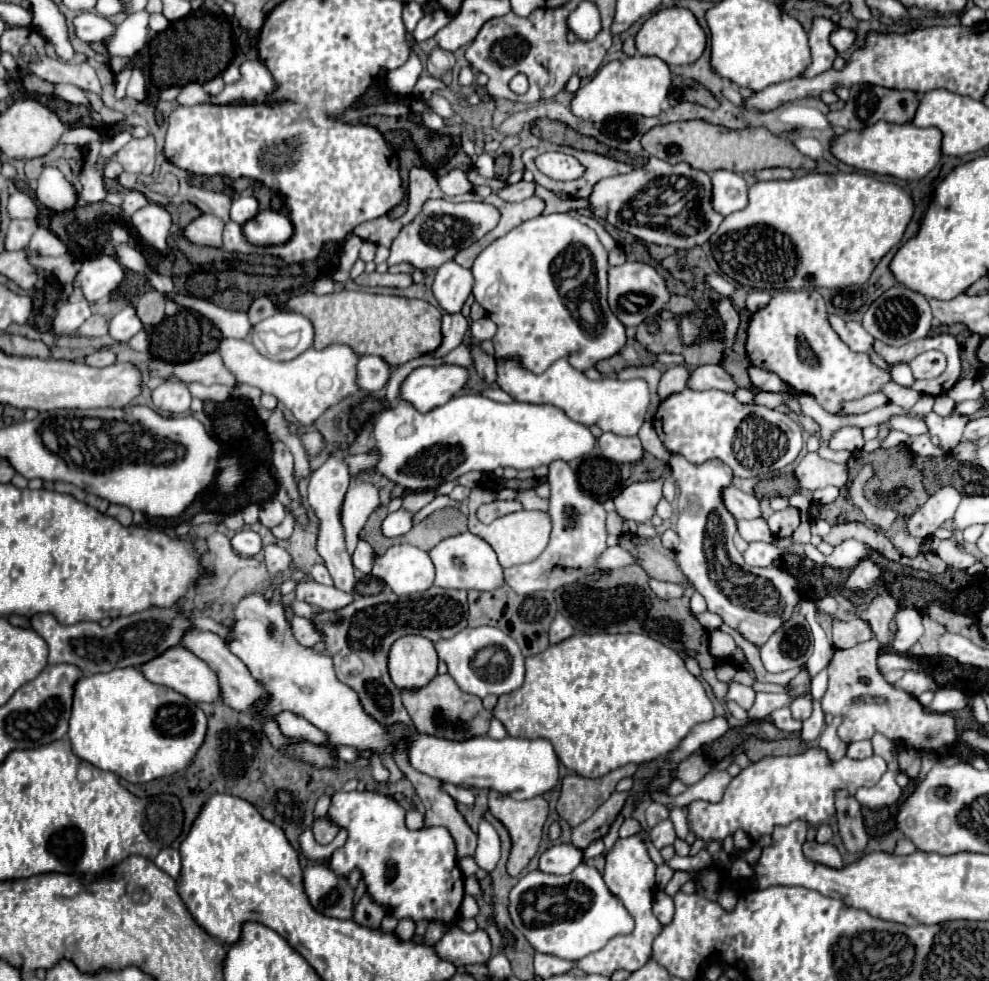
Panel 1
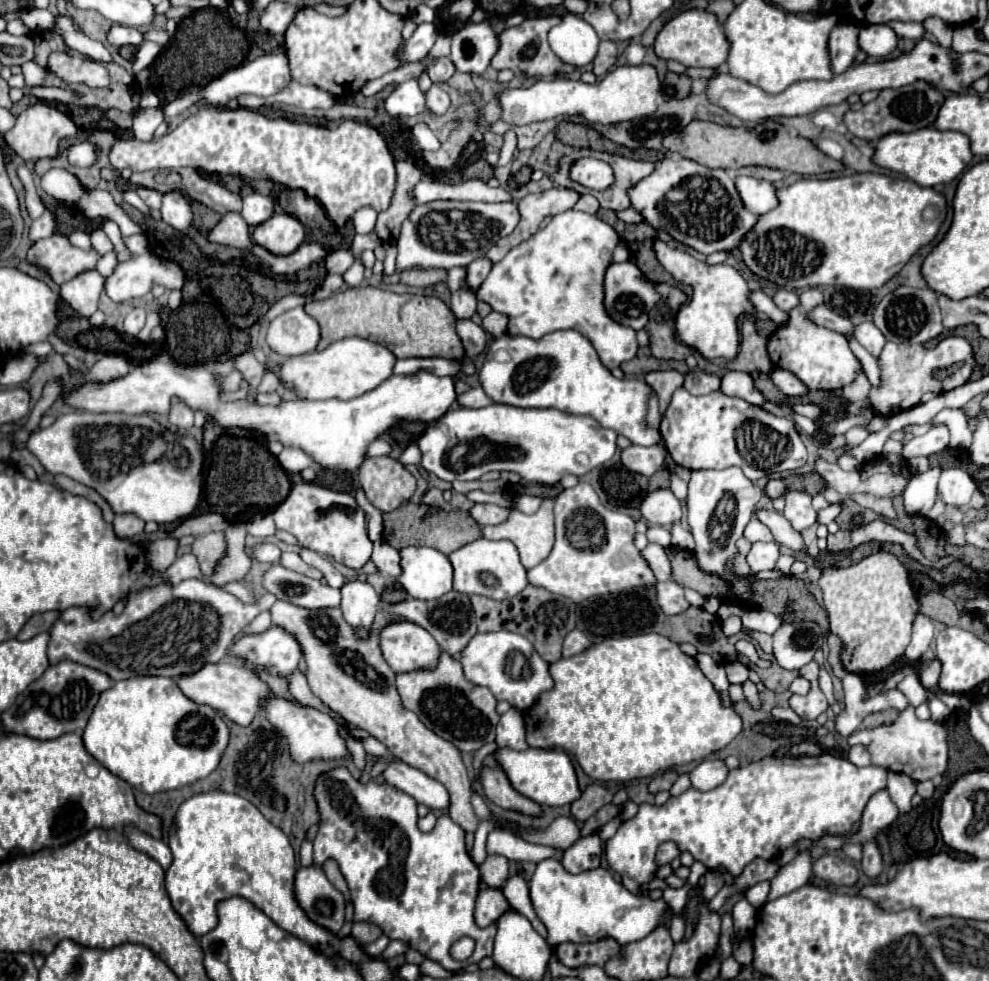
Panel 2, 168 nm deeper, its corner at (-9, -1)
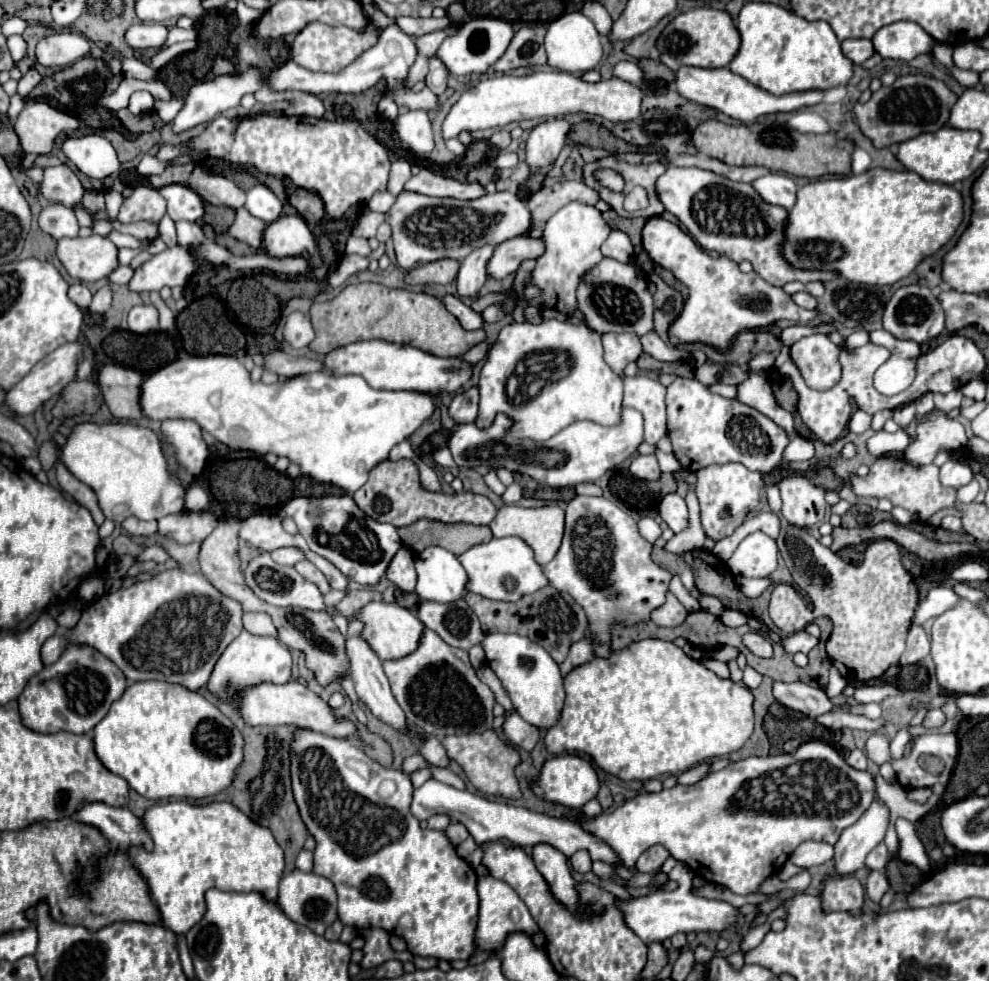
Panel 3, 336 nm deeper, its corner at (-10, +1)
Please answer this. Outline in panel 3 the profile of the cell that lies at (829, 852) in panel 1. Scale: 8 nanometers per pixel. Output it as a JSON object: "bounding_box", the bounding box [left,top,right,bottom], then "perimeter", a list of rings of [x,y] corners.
{"bounding_box":[821,875,865,915],"perimeter":[[[851,875],[831,877],[825,883],[825,889],[821,893],[821,909],[825,913],[845,911],[851,915],[861,915],[863,913],[863,901],[865,901],[865,889]]]}

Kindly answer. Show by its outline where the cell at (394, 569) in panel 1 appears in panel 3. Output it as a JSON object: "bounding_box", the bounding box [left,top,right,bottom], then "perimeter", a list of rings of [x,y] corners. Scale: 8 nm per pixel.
{"bounding_box":[415,547,467,603],"perimeter":[[[427,547],[415,555],[419,575],[415,593],[421,601],[451,603],[467,595],[467,573],[459,557],[443,547]]]}

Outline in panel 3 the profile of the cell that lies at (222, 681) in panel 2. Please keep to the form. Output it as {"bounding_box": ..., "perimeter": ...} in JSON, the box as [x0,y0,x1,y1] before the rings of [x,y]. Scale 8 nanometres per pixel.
{"bounding_box":[235,681,357,739],"perimeter":[[[289,681],[283,685],[273,683],[261,683],[259,687],[251,687],[247,691],[241,691],[241,701],[235,703],[243,711],[243,719],[249,725],[297,725],[311,731],[325,733],[329,737],[341,737],[341,739],[355,739],[357,727],[353,721],[345,717],[337,717],[335,711],[325,703],[317,693],[301,685],[299,681]]]}

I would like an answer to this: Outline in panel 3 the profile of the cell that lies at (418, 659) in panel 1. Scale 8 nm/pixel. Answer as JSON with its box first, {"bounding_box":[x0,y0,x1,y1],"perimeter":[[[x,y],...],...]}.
{"bounding_box":[351,601,423,659],"perimeter":[[[371,601],[357,609],[351,617],[359,619],[363,623],[361,637],[369,643],[369,647],[379,655],[379,659],[401,659],[403,655],[409,655],[419,645],[419,635],[423,633],[423,623],[415,617],[413,611],[391,605],[383,601]]]}

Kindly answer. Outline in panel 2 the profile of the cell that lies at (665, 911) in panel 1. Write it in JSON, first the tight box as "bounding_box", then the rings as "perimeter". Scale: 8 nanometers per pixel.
{"bounding_box":[670,915,686,943],"perimeter":[[[674,915],[672,921],[670,921],[670,935],[672,935],[672,939],[674,939],[676,943],[682,941],[684,931],[686,931],[686,921],[684,921],[684,917],[682,917],[682,915]]]}

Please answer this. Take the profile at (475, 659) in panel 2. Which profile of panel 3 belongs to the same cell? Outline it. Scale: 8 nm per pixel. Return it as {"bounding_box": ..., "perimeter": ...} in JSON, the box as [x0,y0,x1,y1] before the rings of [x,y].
{"bounding_box":[483,633,563,729],"perimeter":[[[491,633],[485,635],[483,641],[489,667],[501,679],[501,685],[509,693],[517,713],[531,725],[539,729],[549,729],[557,725],[563,709],[563,677],[559,673],[559,665],[553,657],[535,641],[521,637],[521,635],[507,635],[507,633]]]}

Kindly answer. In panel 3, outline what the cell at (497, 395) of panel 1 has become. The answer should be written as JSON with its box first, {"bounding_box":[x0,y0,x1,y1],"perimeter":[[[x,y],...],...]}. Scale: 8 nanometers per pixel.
{"bounding_box":[449,387,479,425],"perimeter":[[[471,387],[463,393],[457,393],[449,405],[449,415],[457,425],[473,423],[477,415],[477,403],[479,403],[479,393],[477,387]]]}

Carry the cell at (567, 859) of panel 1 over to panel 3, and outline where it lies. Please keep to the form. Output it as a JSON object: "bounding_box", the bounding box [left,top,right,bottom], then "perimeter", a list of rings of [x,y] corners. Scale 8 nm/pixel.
{"bounding_box":[569,851,591,873],"perimeter":[[[577,851],[573,857],[569,857],[569,861],[571,861],[573,871],[577,871],[577,873],[591,871],[591,857],[587,855],[587,851]]]}

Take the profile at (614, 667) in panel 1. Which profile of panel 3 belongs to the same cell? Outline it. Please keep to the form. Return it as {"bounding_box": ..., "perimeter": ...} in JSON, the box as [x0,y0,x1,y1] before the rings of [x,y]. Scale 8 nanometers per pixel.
{"bounding_box":[545,639,753,781],"perimeter":[[[661,639],[637,641],[637,643],[633,643],[627,649],[615,651],[607,659],[595,657],[591,663],[585,663],[583,667],[577,667],[575,671],[571,671],[565,677],[565,693],[567,693],[567,699],[565,699],[565,707],[563,707],[561,719],[545,735],[547,751],[551,755],[563,755],[563,753],[573,753],[573,751],[587,753],[595,761],[597,767],[601,767],[607,773],[617,775],[623,781],[633,781],[633,779],[647,781],[647,779],[653,779],[653,777],[663,775],[663,773],[671,773],[671,775],[683,773],[683,771],[687,771],[687,769],[691,769],[691,767],[695,767],[699,763],[705,763],[705,759],[723,757],[723,755],[729,755],[733,751],[739,751],[745,745],[745,741],[751,737],[751,733],[753,733],[753,693],[751,693],[751,689],[745,687],[743,683],[735,683],[731,679],[717,677],[713,671],[705,669],[701,663],[697,663],[691,657],[687,657],[677,645],[667,643],[667,641],[661,641]]]}

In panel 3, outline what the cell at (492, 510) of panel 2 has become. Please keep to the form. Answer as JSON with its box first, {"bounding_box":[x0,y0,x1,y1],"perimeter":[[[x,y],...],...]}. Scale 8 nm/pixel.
{"bounding_box":[353,459,497,527],"perimeter":[[[411,459],[383,461],[371,469],[367,483],[353,493],[357,507],[379,523],[391,523],[395,527],[407,527],[419,519],[441,523],[473,523],[489,525],[497,513],[495,505],[485,497],[471,491],[463,493],[429,493],[417,479],[417,465]]]}

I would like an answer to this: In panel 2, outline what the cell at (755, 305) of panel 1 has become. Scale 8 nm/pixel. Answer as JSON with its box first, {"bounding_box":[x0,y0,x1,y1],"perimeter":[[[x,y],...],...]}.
{"bounding_box":[774,288,798,311],"perimeter":[[[778,288],[776,295],[774,295],[774,303],[778,305],[778,309],[790,311],[794,305],[798,305],[798,295],[794,291]]]}

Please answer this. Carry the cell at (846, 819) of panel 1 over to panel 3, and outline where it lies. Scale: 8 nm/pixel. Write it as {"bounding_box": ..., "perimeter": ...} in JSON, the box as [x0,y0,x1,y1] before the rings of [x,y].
{"bounding_box":[865,871,889,903],"perimeter":[[[871,871],[869,879],[867,879],[867,887],[865,887],[869,899],[873,903],[879,903],[883,899],[883,895],[889,891],[889,881],[885,877],[885,873],[881,871]]]}

